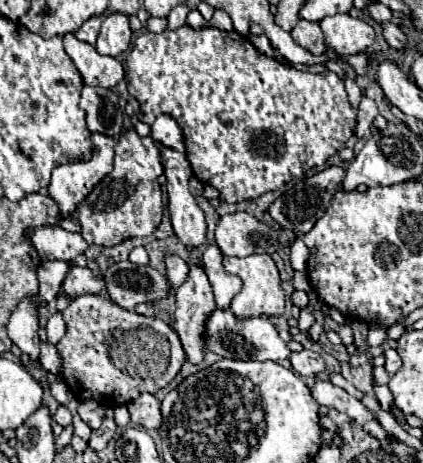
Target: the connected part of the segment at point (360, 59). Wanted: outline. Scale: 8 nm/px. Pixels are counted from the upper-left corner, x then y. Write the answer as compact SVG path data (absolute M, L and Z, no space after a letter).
M353 54L353 56L345 56L345 60L355 68L355 72L361 76L365 74L367 68L367 56L365 54Z

